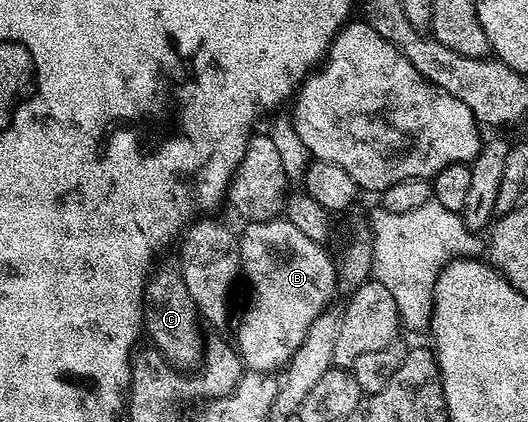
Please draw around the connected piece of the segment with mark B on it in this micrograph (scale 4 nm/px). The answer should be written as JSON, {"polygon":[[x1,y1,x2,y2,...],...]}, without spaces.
{"polygon":[[284,217,275,219,263,219,260,221,253,221,245,225,246,229,242,235,239,235,239,250,241,253,241,263,244,278,247,277,251,291,249,293,249,301,239,327,239,341,237,340,238,350,241,352,241,357,246,363,246,366,255,373,272,374,282,370,293,358,295,349,302,344,303,338,307,335,307,330,311,327,311,322,315,321,315,317,322,314,326,308,330,306,329,303,335,296,337,291,337,265,332,254,325,252,326,248,320,243,311,241,311,237,307,237,304,233,299,233,299,229,295,229,295,225,291,225,291,221]]}

